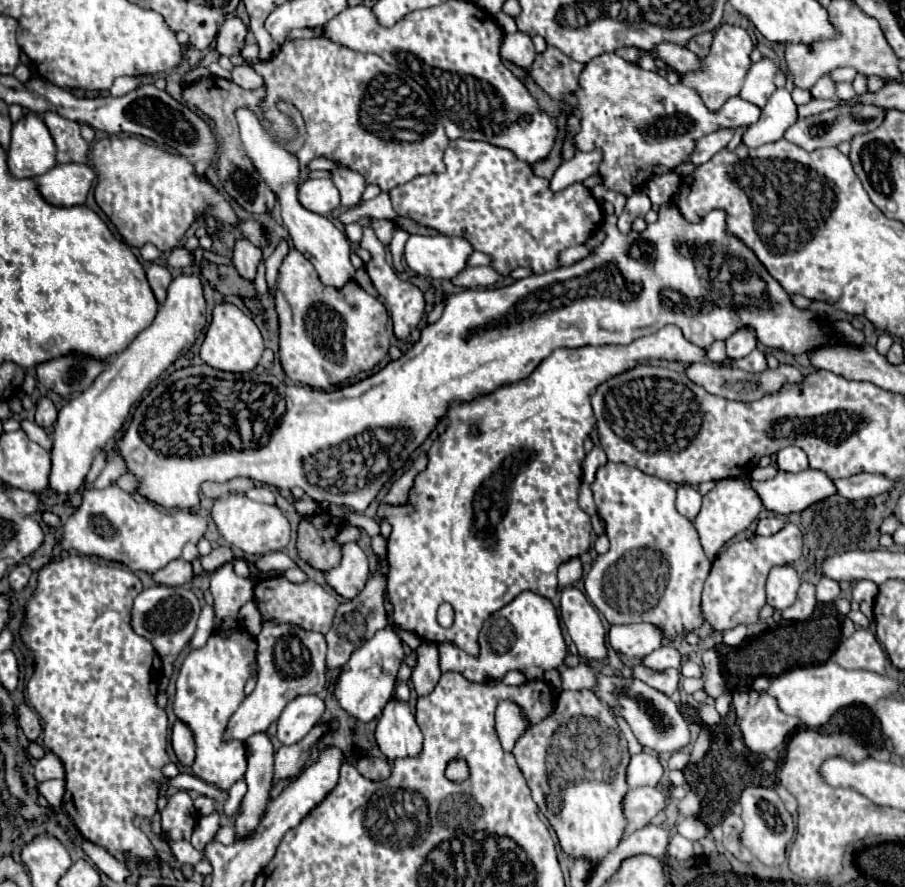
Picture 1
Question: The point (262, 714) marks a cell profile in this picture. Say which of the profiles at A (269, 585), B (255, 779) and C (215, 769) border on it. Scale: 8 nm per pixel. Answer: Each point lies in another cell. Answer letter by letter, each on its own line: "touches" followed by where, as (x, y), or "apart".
A: touches (296, 625)
B: touches (253, 733)
C: touches (227, 723)

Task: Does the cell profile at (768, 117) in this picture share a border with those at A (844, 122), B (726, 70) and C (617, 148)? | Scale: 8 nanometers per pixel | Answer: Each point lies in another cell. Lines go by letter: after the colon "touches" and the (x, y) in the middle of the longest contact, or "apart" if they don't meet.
A: touches (789, 127)
B: apart
C: touches (754, 122)

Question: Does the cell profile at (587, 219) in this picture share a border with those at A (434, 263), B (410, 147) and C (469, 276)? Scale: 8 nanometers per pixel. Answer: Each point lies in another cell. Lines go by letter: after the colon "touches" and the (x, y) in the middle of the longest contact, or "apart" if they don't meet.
A: touches (458, 236)
B: touches (426, 174)
C: touches (499, 272)

